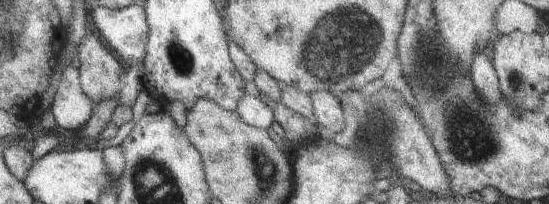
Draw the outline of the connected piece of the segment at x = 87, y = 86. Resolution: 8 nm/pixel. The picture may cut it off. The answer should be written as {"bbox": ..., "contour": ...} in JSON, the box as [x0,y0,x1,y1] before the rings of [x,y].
{"bbox":[78,31,121,103],"contour":[[[87,31],[78,49],[80,58],[80,80],[84,92],[99,103],[107,98],[115,98],[121,91],[121,62],[103,46],[97,32]]]}

